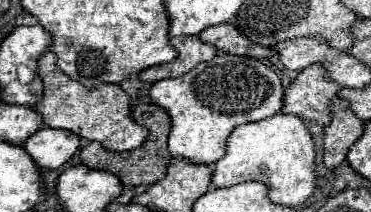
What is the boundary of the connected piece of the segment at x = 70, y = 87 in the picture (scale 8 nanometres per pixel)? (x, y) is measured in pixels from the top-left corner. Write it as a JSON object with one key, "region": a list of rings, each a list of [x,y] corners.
{"region":[[[46,52],[38,60],[38,68],[40,68],[38,72],[40,80],[44,84],[44,94],[34,108],[40,112],[46,126],[66,128],[70,132],[76,132],[80,138],[100,142],[106,150],[112,150],[112,152],[138,148],[148,136],[148,130],[138,126],[130,118],[130,98],[126,96],[126,92],[120,90],[118,84],[100,84],[88,90],[80,82],[74,82],[72,78],[68,78],[56,68],[52,52]]]}

